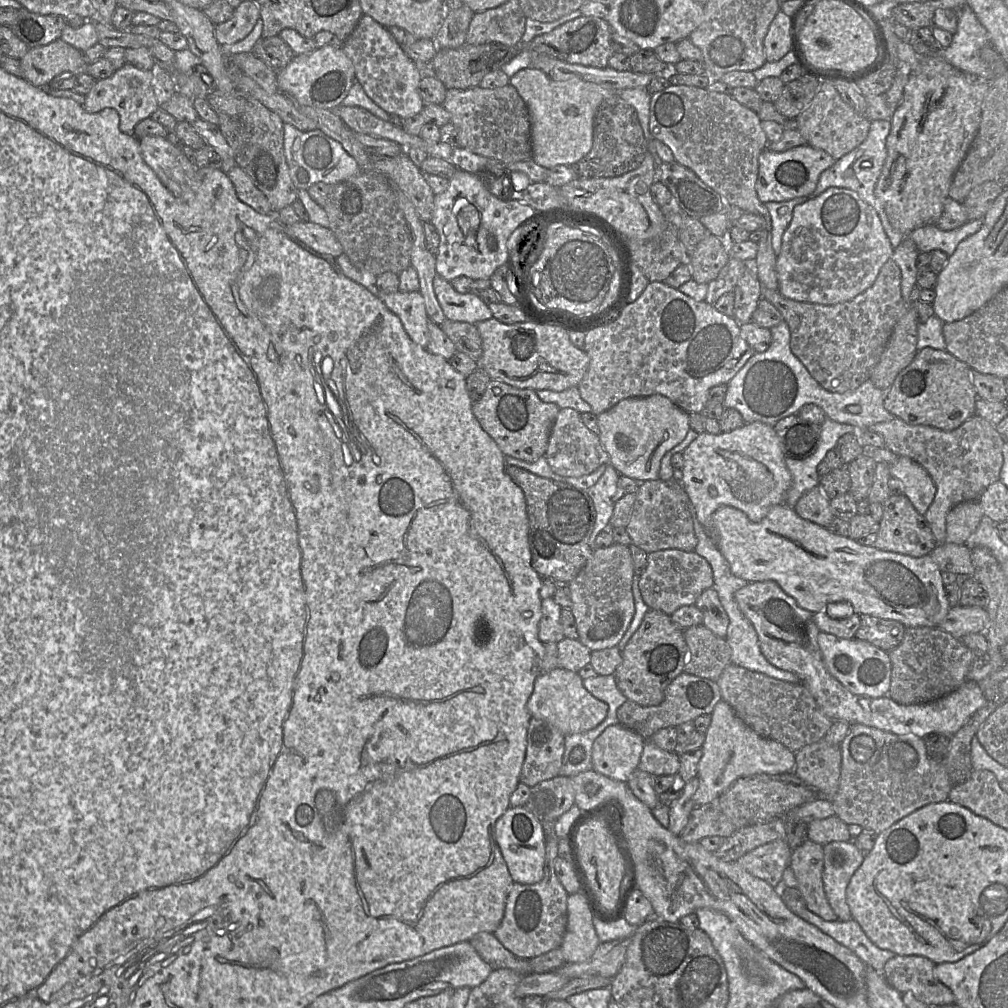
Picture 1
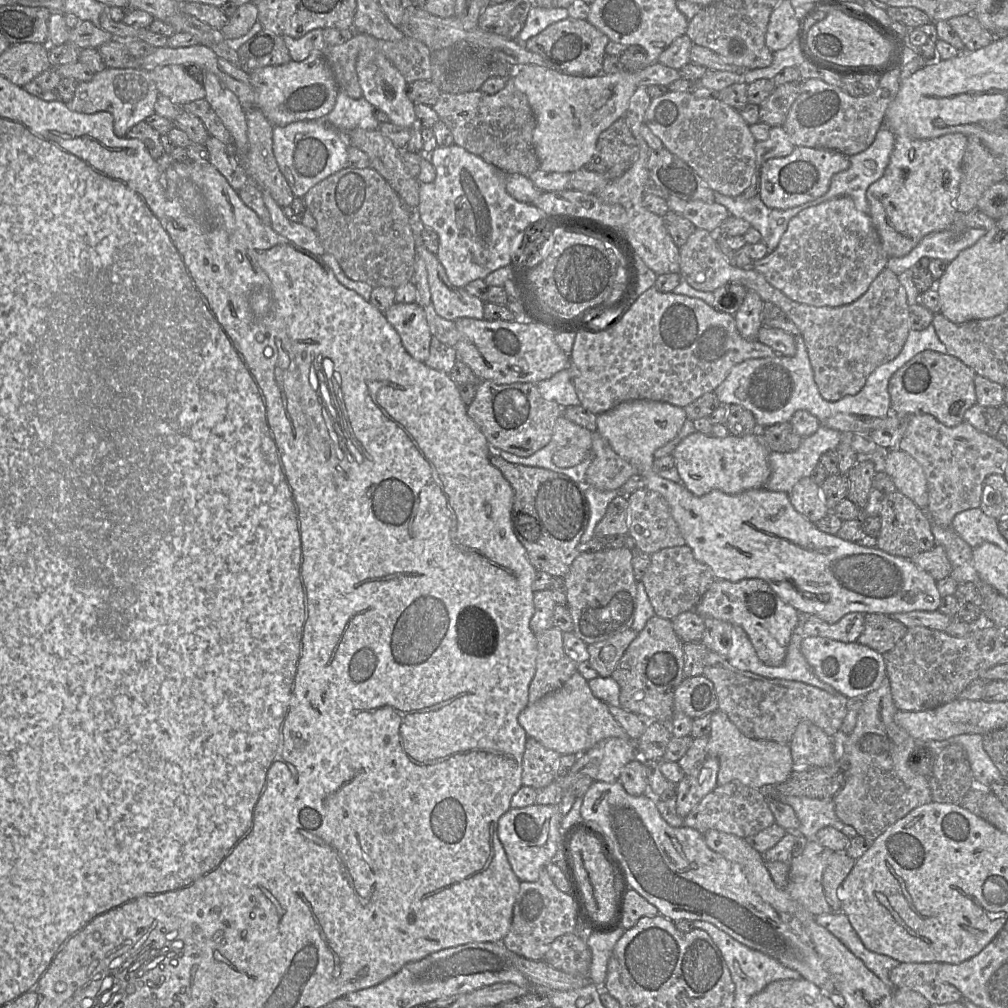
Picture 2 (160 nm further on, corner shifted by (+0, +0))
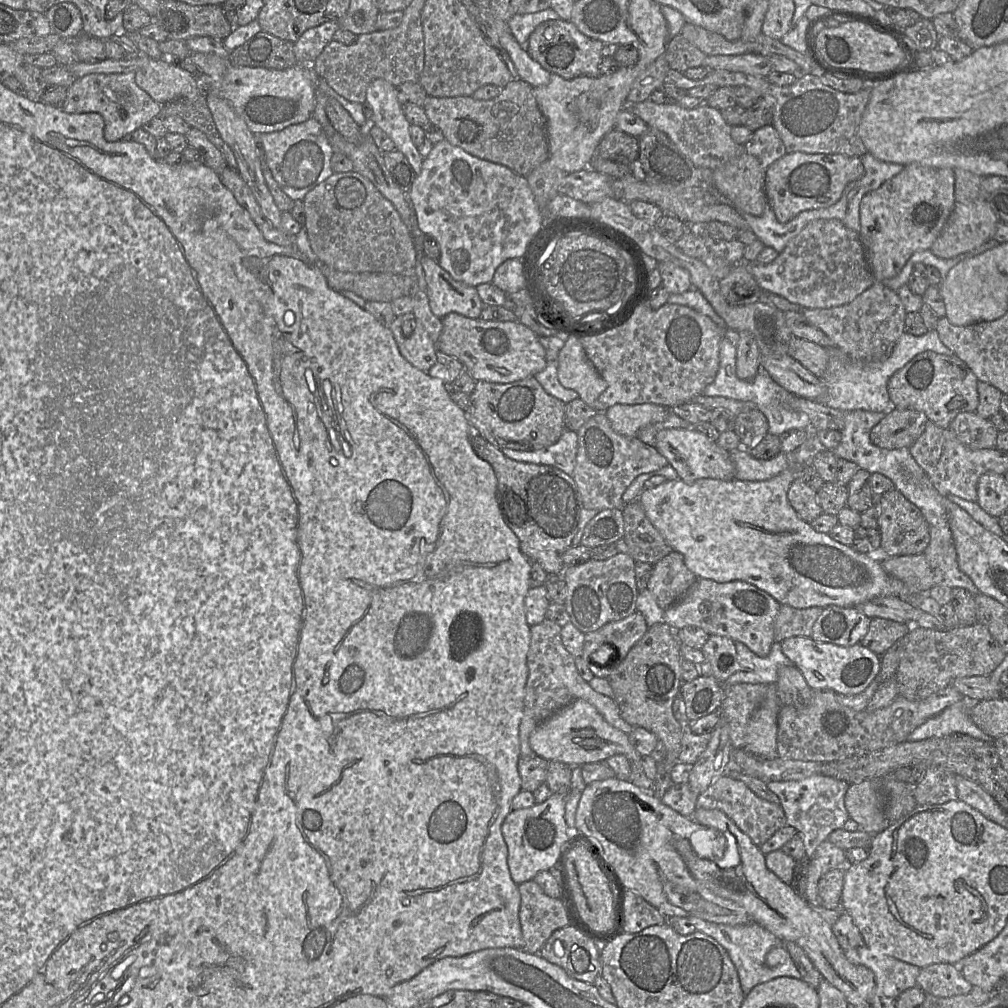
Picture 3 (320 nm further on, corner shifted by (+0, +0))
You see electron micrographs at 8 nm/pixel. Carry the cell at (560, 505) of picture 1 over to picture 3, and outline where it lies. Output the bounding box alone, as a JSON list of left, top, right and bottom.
[470,430,583,575]

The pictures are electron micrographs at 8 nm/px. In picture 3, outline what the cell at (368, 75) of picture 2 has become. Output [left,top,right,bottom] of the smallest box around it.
[366,79,423,175]

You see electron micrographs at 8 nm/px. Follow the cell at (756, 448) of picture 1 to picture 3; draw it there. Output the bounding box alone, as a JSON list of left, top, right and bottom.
[655,427,735,483]

